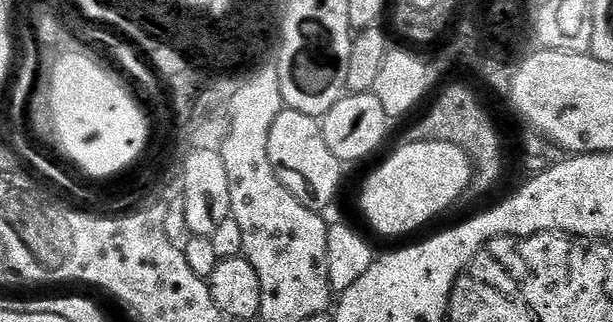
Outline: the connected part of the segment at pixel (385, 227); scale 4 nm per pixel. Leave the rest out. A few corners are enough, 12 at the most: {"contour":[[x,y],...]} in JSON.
{"contour":[[404,142],[359,203],[379,235],[411,235],[470,188],[471,158]]}

